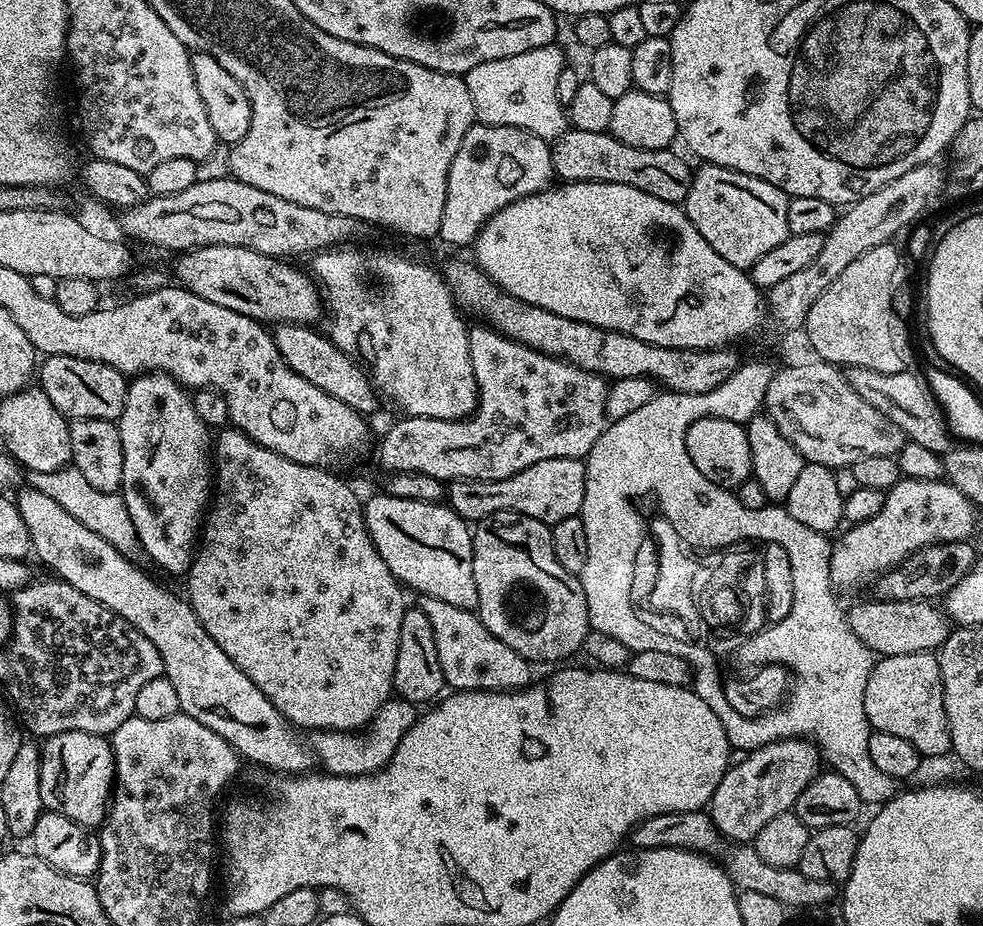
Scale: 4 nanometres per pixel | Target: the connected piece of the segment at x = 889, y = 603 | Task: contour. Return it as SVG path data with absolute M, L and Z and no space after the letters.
M871 599L866 604L856 604L852 609L849 607L846 617L854 638L858 638L858 642L862 642L862 646L869 648L877 657L932 652L939 650L946 642L950 621L935 603L923 600Z

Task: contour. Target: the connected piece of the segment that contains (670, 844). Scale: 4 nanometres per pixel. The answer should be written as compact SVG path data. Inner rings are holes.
M704 810L668 812L666 815L651 816L636 825L628 835L629 845L640 851L642 849L686 848L700 855L716 859L731 878L732 884L739 891L757 891L758 894L769 895L777 899L785 908L812 908L820 906L835 898L837 885L817 882L806 877L800 869L770 866L762 858L753 845L744 842L729 842L717 830L711 815Z

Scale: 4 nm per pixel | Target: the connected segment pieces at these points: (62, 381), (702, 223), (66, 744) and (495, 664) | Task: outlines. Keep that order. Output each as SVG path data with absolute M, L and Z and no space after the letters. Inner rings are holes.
M44 356L38 368L38 387L69 421L98 418L119 421L129 381L114 366L73 356Z
M701 163L692 173L688 197L682 201L684 213L692 225L734 266L751 270L762 254L774 250L789 236L786 210L789 197L757 176L735 172L717 164Z
M63 732L47 737L43 741L40 751L40 793L47 811L62 814L66 818L78 822L83 828L99 829L100 825L104 823L108 811L115 778L116 759L112 753L109 737L95 736L85 732Z
M420 596L418 607L426 618L430 618L430 626L434 629L434 650L438 650L438 666L442 666L444 683L449 689L457 692L514 692L533 683L533 665L529 660L510 650L506 642L494 638L475 611L450 606L450 602L429 596Z

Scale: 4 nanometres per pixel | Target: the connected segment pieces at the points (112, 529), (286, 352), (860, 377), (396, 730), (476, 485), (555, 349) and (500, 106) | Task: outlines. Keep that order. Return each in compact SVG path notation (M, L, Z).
M74 466L59 468L53 472L31 473L30 484L42 494L46 494L46 498L58 502L58 506L62 506L62 510L67 510L73 518L78 518L82 526L87 526L89 530L94 530L94 534L106 538L106 542L110 542L110 546L117 548L122 555L134 561L141 559L138 530L134 530L134 522L130 522L130 510L126 510L126 502L120 492L97 490L90 486L90 482L86 482L82 470Z
M277 323L275 325L274 339L278 354L282 354L286 366L290 366L294 374L302 374L302 378L306 378L306 382L310 382L318 390L326 390L330 398L338 398L338 402L346 402L350 410L361 414L374 411L378 392L369 373L349 353L337 348L333 340L328 339L323 331L315 332L316 330L315 327L307 324Z
M850 368L847 369L846 379L858 395L866 398L866 402L870 402L874 410L878 410L878 414L890 418L894 426L903 430L909 441L943 454L954 444L948 423L925 377L920 374L915 376L914 373L915 371L909 370L898 374L882 374L865 368Z
M390 698L381 706L378 714L374 714L374 718L368 723L367 728L363 729L362 734L316 730L311 733L310 747L315 759L324 763L322 768L325 773L334 776L365 776L380 771L388 764L394 750L398 750L398 742L402 742L406 730L414 726L417 718L417 705L408 700Z
M546 458L546 462L538 462L534 466L526 466L526 470L518 470L510 478L501 480L453 480L446 488L446 503L453 508L462 519L469 522L485 520L496 512L517 512L530 518L538 518L538 522L546 525L562 522L562 518L579 516L582 510L582 498L586 492L586 468L583 459Z
M471 259L448 260L445 264L442 264L442 271L444 280L448 283L449 290L452 291L452 297L455 298L457 305L469 317L471 317L470 315L477 316L480 319L477 321L483 322L489 328L495 328L497 332L522 346L530 346L542 354L565 360L568 364L573 364L582 370L598 374L609 381L645 376L646 379L663 386L667 391L696 395L714 390L720 383L726 382L742 363L741 357L736 357L732 353L733 349L728 346L722 348L667 348L666 346L654 346L650 342L630 338L630 334L611 332L602 326L594 326L590 322L578 322L574 318L562 318L562 314L550 314L550 310L530 306L530 302L522 302L518 298L511 296L510 293L503 292L485 272L481 272L476 267Z
M551 43L538 50L526 50L526 54L482 62L482 66L474 66L474 70L463 73L466 90L470 90L470 98L474 98L477 121L521 128L549 142L569 131L565 105L558 102L558 76L566 60L563 50L556 47Z

